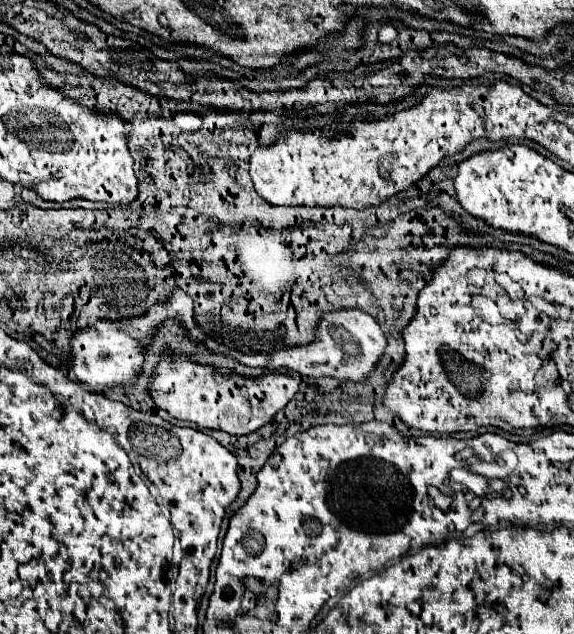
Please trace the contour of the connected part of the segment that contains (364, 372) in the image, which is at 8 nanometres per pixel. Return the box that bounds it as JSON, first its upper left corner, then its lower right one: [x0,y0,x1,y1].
[232,309,388,383]

